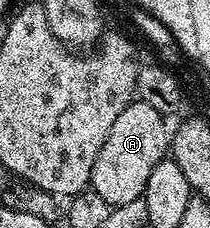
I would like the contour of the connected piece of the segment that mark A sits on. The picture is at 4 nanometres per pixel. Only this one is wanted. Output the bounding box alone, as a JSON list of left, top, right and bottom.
[89,99,171,206]

